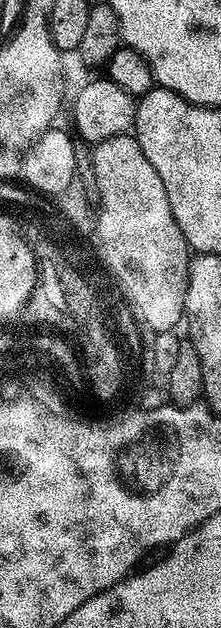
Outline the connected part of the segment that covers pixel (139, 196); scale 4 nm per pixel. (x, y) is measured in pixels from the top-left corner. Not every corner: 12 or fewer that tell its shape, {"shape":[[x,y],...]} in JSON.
{"shape":[[131,134],[94,145],[107,260],[149,330],[185,310],[193,256]]}

